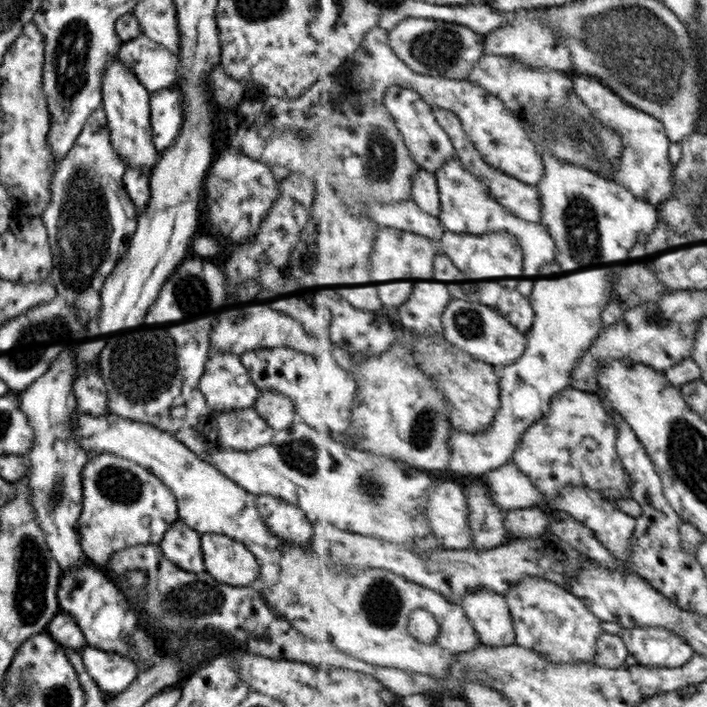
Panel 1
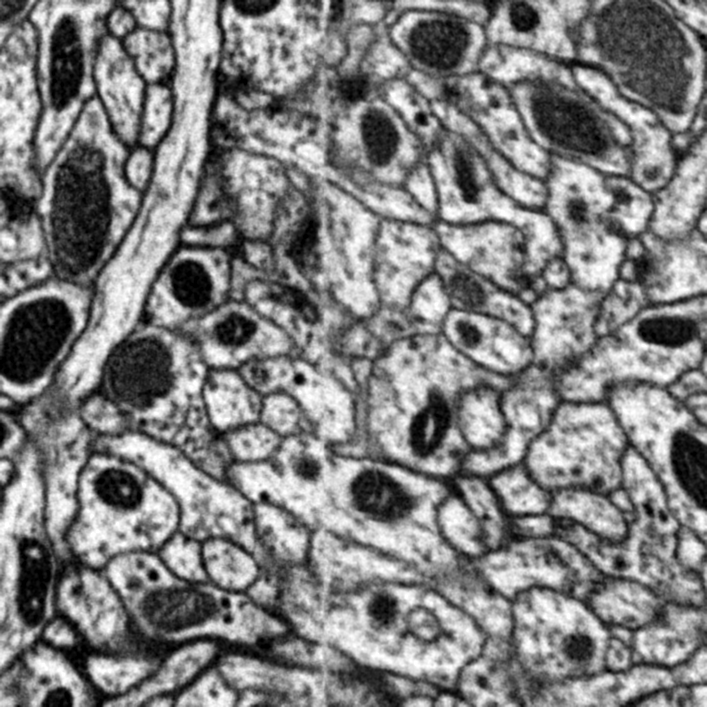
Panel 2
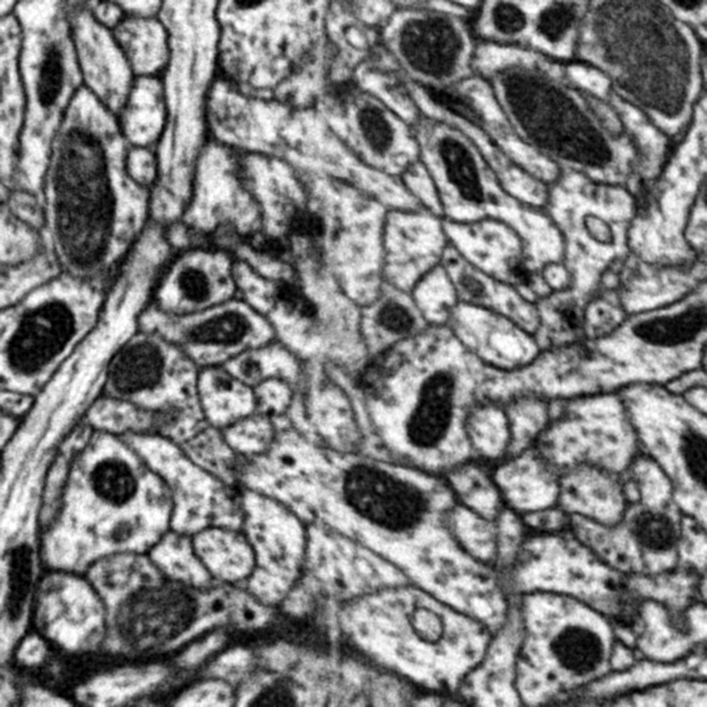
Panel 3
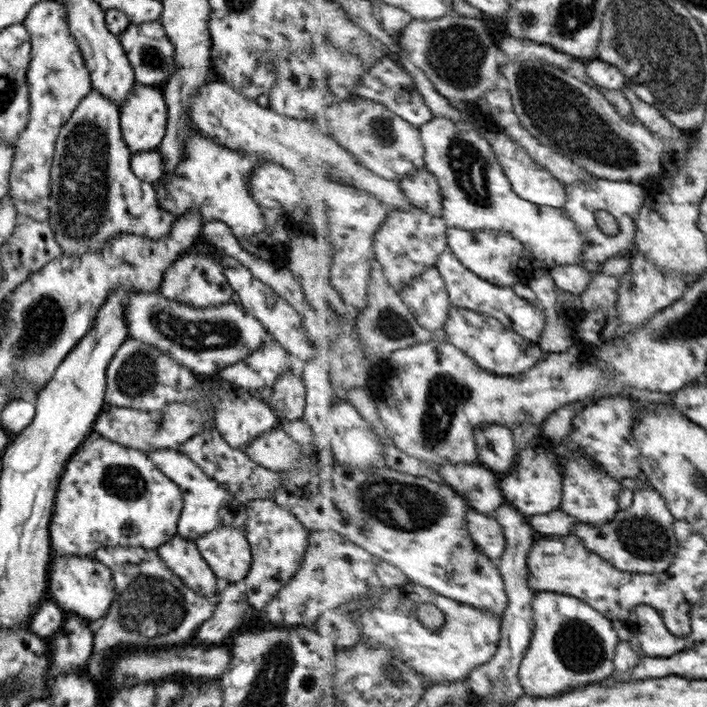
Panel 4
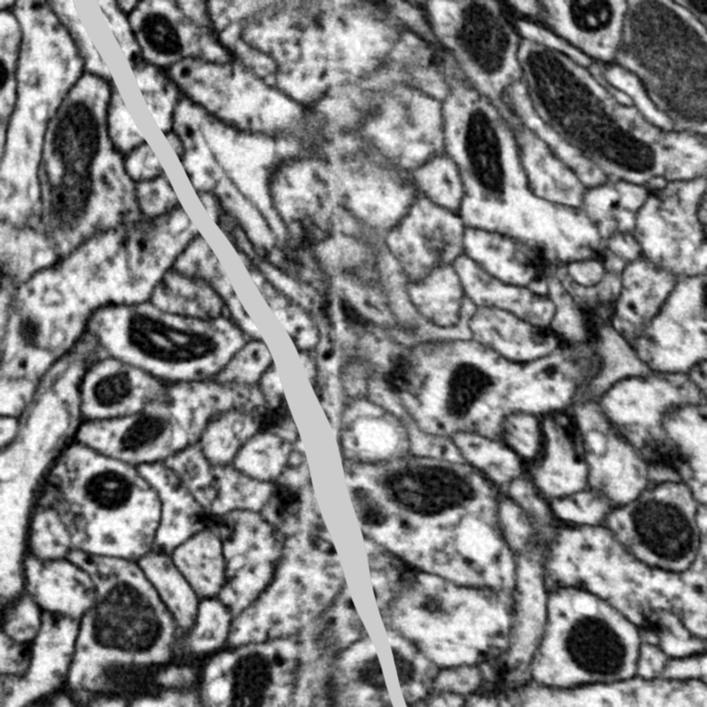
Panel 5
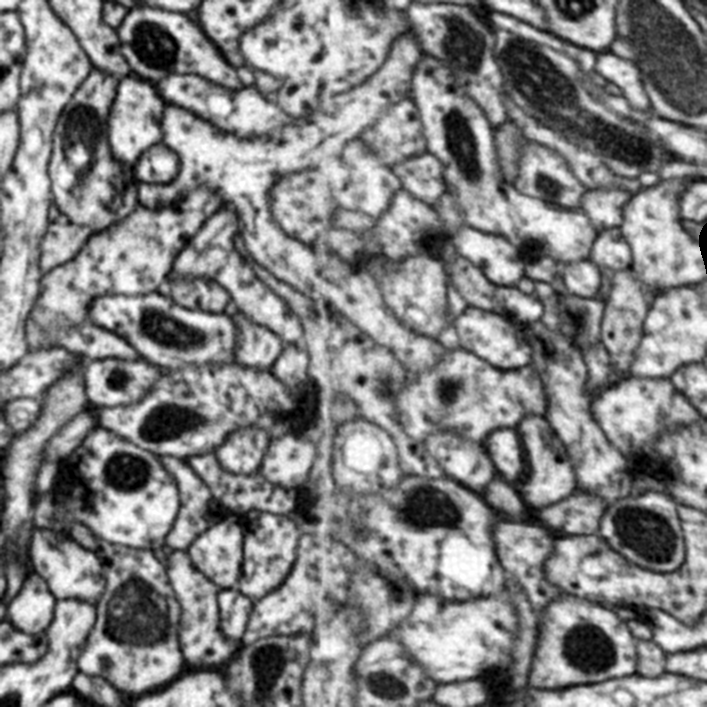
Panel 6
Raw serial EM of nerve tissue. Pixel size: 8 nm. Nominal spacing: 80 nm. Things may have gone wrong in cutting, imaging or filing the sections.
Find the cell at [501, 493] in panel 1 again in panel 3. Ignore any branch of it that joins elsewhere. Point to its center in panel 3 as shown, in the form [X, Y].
[527, 485]

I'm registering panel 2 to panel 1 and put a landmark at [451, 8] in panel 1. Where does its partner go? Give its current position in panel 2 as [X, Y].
[450, 3]

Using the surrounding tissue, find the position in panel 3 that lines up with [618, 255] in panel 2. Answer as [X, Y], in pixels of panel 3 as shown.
[606, 261]

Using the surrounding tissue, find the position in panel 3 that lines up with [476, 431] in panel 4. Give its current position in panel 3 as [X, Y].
[476, 422]

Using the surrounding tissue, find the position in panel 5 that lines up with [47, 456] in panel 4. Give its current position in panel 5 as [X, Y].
[27, 468]

